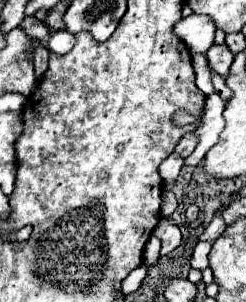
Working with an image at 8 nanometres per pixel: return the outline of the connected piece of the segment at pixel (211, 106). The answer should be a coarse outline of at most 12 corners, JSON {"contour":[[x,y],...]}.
{"contour":[[206,97],[202,115],[192,117],[198,145],[186,157],[196,167],[224,129],[224,99]]}

